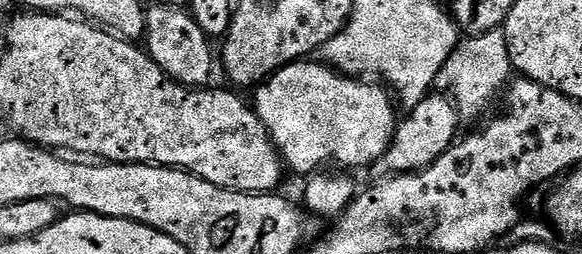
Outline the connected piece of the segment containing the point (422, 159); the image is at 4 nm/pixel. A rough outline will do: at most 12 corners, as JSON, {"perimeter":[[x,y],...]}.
{"perimeter":[[425,96],[377,160],[378,177],[421,172],[458,139],[457,106]]}

